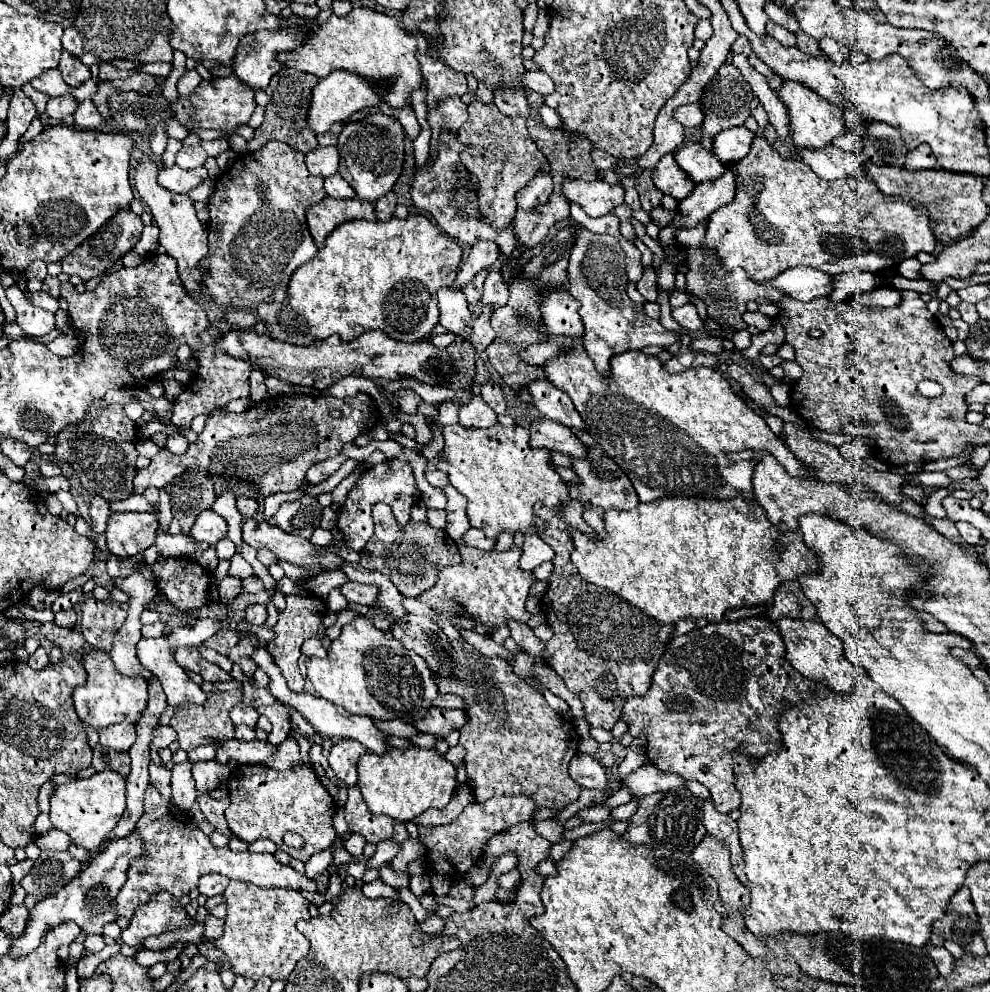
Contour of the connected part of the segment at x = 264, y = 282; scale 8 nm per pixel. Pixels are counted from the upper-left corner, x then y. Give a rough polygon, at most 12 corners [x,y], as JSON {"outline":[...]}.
{"outline":[[273,140],[209,196],[201,284],[223,310],[281,302],[317,256],[325,196]]}

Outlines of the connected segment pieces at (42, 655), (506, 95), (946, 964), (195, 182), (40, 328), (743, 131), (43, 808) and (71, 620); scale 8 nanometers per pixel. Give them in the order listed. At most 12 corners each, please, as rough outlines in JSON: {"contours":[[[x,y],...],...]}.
{"contours":[[[39,646],[27,662],[31,668],[41,670],[49,664],[47,652]],[[495,90],[495,106],[507,116],[529,118],[525,90]],[[929,946],[929,956],[941,976],[949,976],[955,958],[943,946]],[[161,168],[159,184],[187,194],[207,180],[207,168]],[[19,286],[5,290],[17,324],[29,336],[55,328],[55,314],[25,300]],[[745,126],[719,132],[713,152],[723,164],[747,156],[755,132]],[[46,782],[37,798],[41,813],[49,813],[49,800],[56,786]],[[73,608],[57,612],[55,624],[73,628],[77,612]]]}

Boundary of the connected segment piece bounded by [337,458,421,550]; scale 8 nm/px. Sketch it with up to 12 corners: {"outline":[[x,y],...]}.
{"outline":[[387,458],[351,488],[339,512],[349,548],[373,536],[371,508],[387,502],[399,524],[421,496],[413,466]]}

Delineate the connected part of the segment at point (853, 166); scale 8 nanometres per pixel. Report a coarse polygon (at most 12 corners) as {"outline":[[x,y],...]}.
{"outline":[[835,146],[801,150],[805,164],[823,180],[867,174],[853,152]]}

